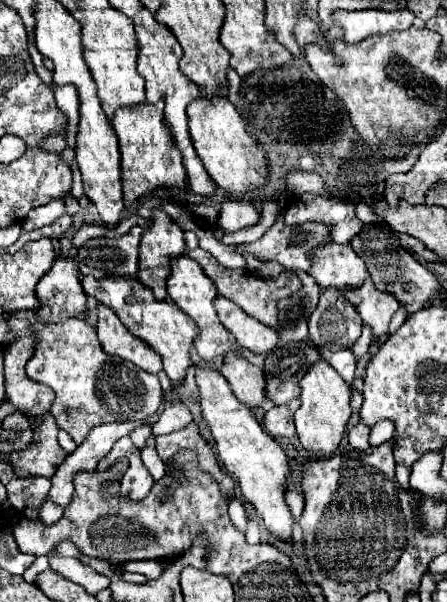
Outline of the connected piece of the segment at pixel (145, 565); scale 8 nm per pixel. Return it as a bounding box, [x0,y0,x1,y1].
[121,560,163,578]

